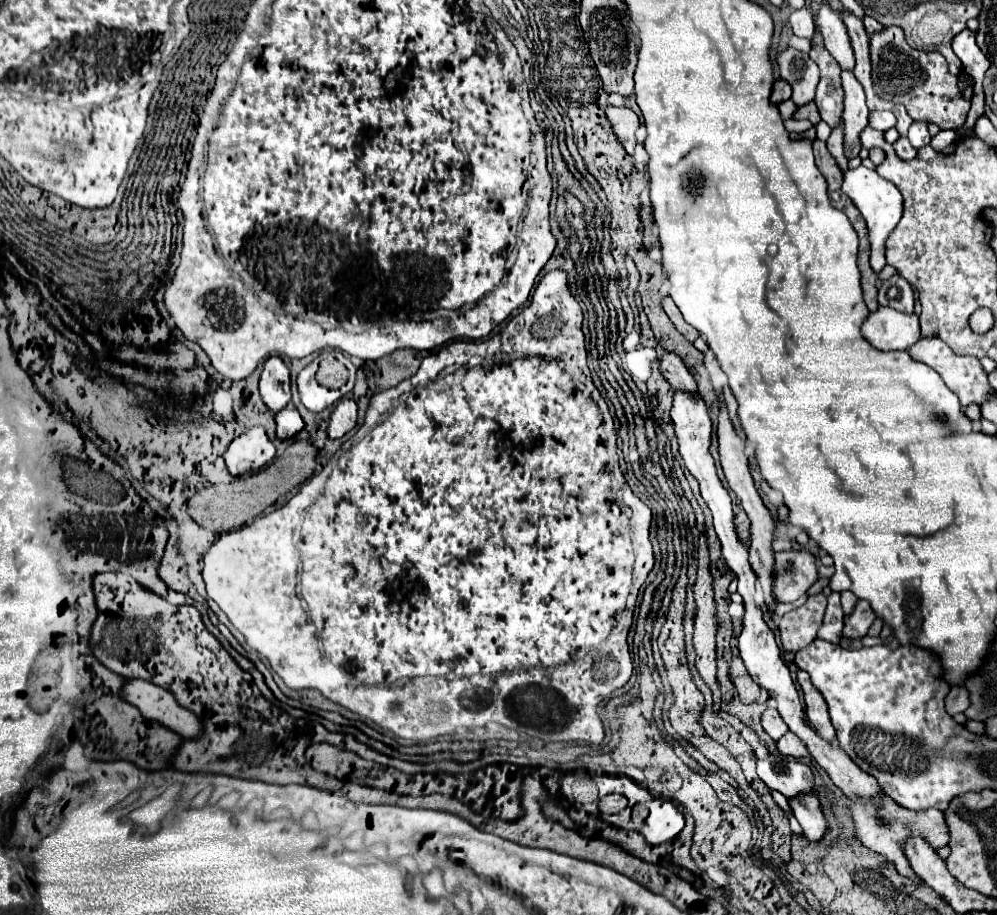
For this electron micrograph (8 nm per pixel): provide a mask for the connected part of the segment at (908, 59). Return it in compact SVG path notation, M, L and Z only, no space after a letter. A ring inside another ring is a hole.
M886 27L884 31L872 35L870 57L874 91L882 99L902 103L912 119L936 123L940 129L958 129L964 123L966 113L970 111L970 101L962 97L958 77L948 73L948 63L940 53L912 49L900 27Z

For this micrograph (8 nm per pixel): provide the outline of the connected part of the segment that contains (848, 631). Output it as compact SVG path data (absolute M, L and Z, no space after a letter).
M858 601L856 609L852 611L852 615L848 615L844 619L844 637L848 639L862 639L866 637L870 625L874 623L876 613L872 611L868 601Z

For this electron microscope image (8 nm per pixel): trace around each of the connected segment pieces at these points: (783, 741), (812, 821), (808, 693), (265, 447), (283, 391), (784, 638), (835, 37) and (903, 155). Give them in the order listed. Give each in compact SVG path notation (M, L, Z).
M790 731L778 739L778 751L780 751L782 755L790 755L790 757L798 757L798 759L808 755L808 749L806 749L806 745L802 743L802 739L796 737L796 735L790 733Z
M800 795L796 799L790 799L790 805L794 809L794 817L804 829L804 837L808 841L822 841L826 835L830 823L822 813L820 799L816 795Z
M798 671L798 683L802 687L804 693L804 703L806 703L806 717L810 721L810 725L816 729L816 733L820 737L824 737L826 741L832 741L836 731L830 723L830 715L828 715L828 707L826 701L822 697L822 693L818 689L814 689L810 675L806 671Z
M252 427L228 445L224 461L230 475L240 477L260 471L274 457L274 453L276 447L270 443L264 427Z
M280 357L266 359L264 369L262 369L262 377L260 377L260 393L262 393L266 407L272 413L278 413L288 405L288 401L292 397L290 371Z
M824 593L812 595L802 607L786 613L780 619L778 631L786 653L796 653L798 649L810 645L816 639L816 633L822 625L822 617L826 611L826 601L828 597Z
M824 3L816 15L816 27L822 31L826 49L838 61L840 69L852 71L854 69L854 51L850 45L850 37L846 33L846 25L840 19L842 17L838 13L834 13L828 7L828 3Z
M900 137L896 143L894 143L894 149L896 149L896 155L900 159L912 159L918 151L910 145L910 141L906 137Z

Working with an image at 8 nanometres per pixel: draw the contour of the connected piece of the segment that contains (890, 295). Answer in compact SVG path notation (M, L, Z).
M896 273L878 287L878 303L902 313L914 313L914 291L910 283Z

